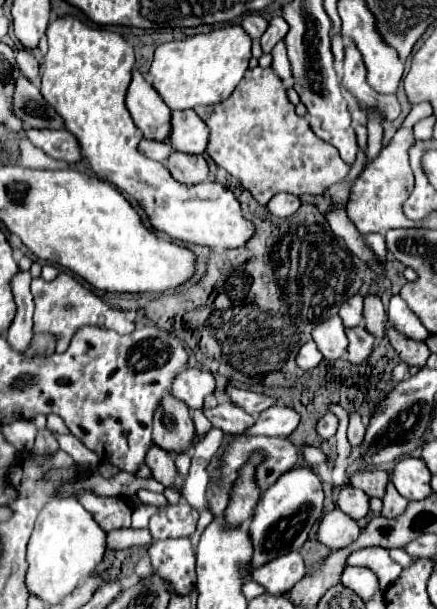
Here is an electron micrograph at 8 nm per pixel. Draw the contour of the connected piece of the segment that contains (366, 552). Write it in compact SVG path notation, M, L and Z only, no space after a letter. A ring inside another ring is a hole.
M369 546L363 548L359 552L353 552L347 560L347 564L353 566L365 566L369 570L373 570L373 574L377 574L379 578L379 586L385 590L389 584L395 582L395 578L401 574L401 566L389 556L387 550L383 550L381 546Z

